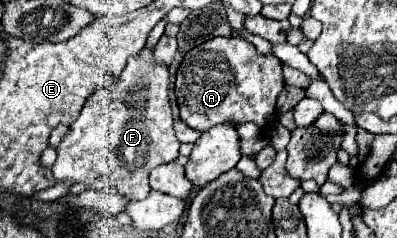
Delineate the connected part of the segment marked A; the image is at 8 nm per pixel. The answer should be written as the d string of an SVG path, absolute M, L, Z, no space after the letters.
M214 37L184 55L176 75L176 97L180 119L196 129L206 131L220 123L240 127L242 123L256 123L268 131L276 117L276 99L284 89L282 63L274 55L262 55L246 39Z

